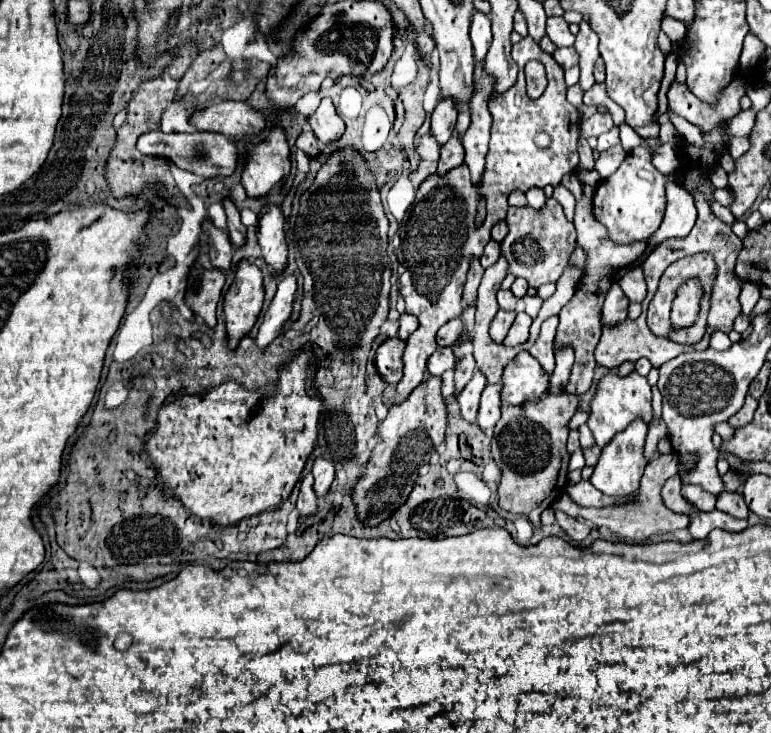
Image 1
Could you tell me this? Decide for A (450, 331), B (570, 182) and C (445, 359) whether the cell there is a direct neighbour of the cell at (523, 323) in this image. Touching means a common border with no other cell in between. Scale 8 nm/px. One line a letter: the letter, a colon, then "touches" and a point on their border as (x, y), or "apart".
A: apart
B: apart
C: apart

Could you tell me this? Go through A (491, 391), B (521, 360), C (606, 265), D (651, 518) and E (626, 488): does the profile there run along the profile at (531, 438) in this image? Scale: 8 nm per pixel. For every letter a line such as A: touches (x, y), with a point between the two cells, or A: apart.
A: touches (499, 417)
B: touches (524, 401)
C: touches (570, 393)
D: touches (557, 496)
E: apart

